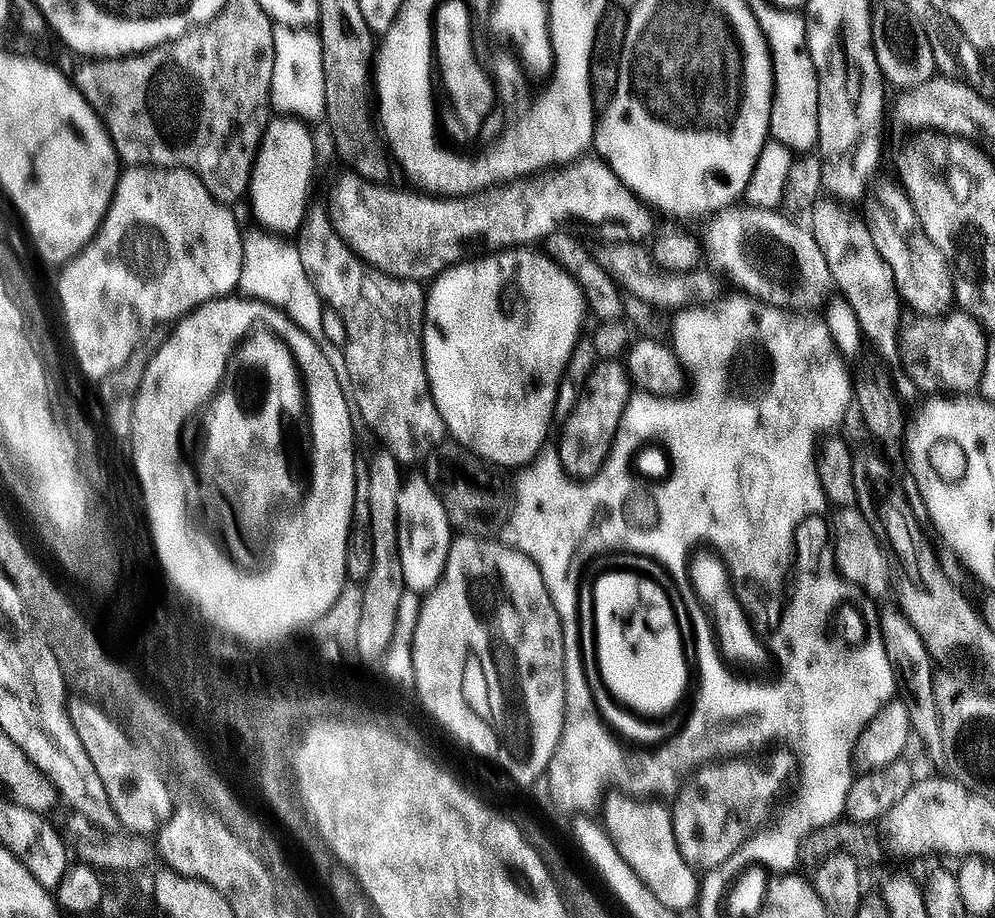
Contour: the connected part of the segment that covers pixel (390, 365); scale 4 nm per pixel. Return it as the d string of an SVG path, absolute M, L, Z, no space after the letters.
M313 207L309 211L308 219L298 233L298 247L302 266L306 266L306 274L310 274L318 294L331 311L333 308L340 315L340 320L344 323L344 332L348 335L348 344L343 345L344 357L348 378L352 383L350 392L354 397L359 419L361 416L382 439L388 440L387 451L394 454L401 466L422 463L446 440L444 419L434 402L428 367L424 361L425 285L414 280L399 280L370 267L336 233L327 207Z

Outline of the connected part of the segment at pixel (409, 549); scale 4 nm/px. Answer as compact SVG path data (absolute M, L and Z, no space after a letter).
M409 475L398 498L398 526L400 527L400 553L402 574L407 591L427 594L440 585L448 555L452 549L454 529L446 514L437 485L424 476Z

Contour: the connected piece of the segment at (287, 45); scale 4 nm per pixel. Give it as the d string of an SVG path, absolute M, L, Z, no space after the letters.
M277 26L274 30L274 82L272 108L289 112L292 116L305 116L308 120L323 121L326 117L326 78L322 66L322 46L315 31L290 26Z

